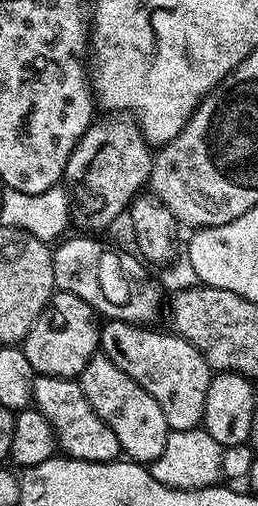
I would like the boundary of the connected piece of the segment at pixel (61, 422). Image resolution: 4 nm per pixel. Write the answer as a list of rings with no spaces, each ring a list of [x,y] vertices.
[[[36,376],[31,396],[34,408],[39,409],[41,415],[45,415],[45,419],[49,419],[49,423],[55,431],[58,448],[66,456],[72,457],[75,461],[88,461],[89,463],[120,460],[121,450],[117,443],[117,435],[113,435],[109,423],[105,423],[101,419],[101,415],[97,415],[97,411],[93,411],[93,403],[89,403],[89,399],[85,399],[85,391],[81,391],[78,380],[70,377]]]

